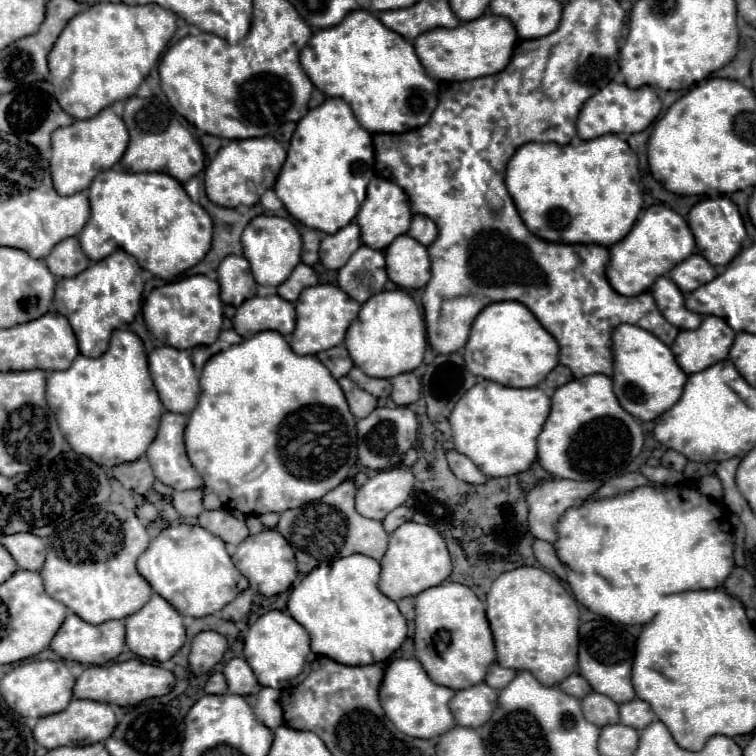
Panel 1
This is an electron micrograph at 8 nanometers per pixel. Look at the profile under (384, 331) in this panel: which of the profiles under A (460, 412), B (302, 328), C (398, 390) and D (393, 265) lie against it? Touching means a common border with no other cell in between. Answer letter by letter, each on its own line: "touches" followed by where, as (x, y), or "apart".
A: apart
B: touches (350, 323)
C: touches (402, 373)
D: touches (401, 287)

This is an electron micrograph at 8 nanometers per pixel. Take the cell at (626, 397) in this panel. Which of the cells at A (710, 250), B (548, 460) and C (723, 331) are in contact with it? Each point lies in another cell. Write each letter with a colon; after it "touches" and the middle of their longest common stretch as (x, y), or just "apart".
A: apart
B: touches (621, 404)
C: touches (677, 362)

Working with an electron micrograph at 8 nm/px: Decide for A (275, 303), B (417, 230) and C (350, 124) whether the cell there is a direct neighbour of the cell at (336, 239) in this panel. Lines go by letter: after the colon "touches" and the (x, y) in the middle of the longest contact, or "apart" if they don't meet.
A: apart
B: apart
C: touches (341, 228)

